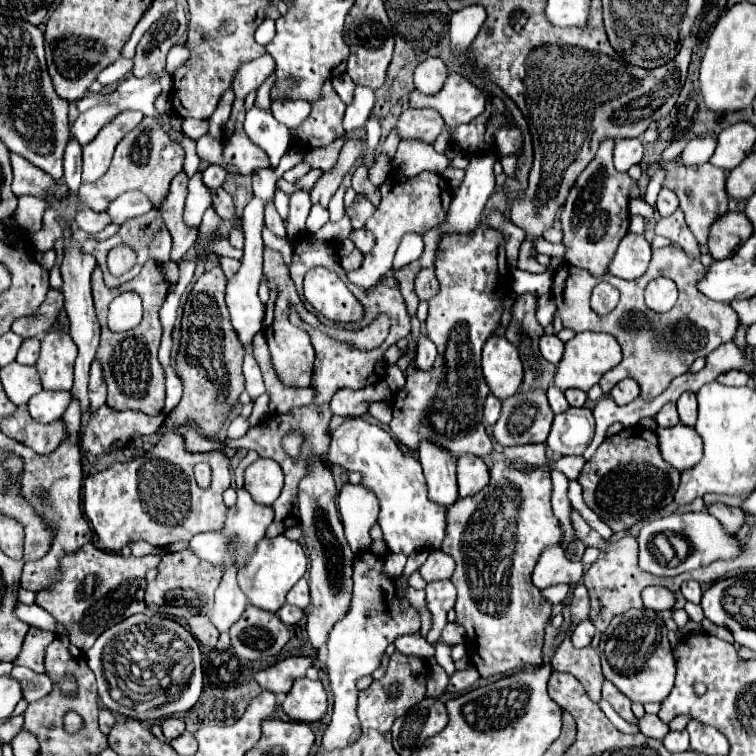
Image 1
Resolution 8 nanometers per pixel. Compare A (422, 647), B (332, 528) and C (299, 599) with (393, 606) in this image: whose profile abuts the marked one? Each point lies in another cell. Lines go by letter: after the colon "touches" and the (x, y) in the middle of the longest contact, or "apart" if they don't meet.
A: touches (405, 634)
B: touches (350, 601)
C: apart

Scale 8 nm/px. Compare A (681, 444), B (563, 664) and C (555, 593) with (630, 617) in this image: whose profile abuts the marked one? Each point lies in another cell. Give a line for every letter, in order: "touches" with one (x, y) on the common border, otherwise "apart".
A: apart
B: touches (600, 662)
C: apart

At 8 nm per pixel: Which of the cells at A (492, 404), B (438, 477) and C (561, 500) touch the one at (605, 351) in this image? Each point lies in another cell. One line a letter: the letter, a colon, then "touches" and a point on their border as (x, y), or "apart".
A: apart
B: apart
C: apart

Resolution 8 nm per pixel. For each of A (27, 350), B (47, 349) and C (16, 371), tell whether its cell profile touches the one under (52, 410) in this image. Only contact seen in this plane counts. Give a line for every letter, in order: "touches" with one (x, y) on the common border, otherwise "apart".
A: apart
B: touches (56, 390)
C: touches (33, 396)

